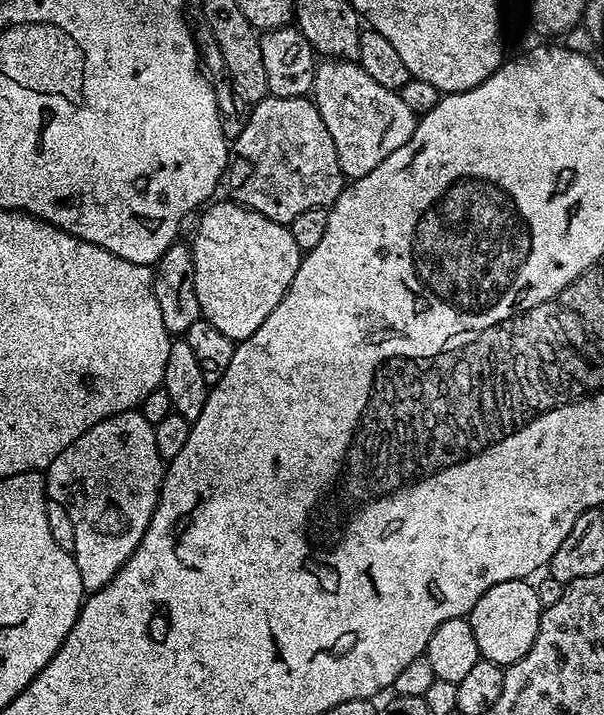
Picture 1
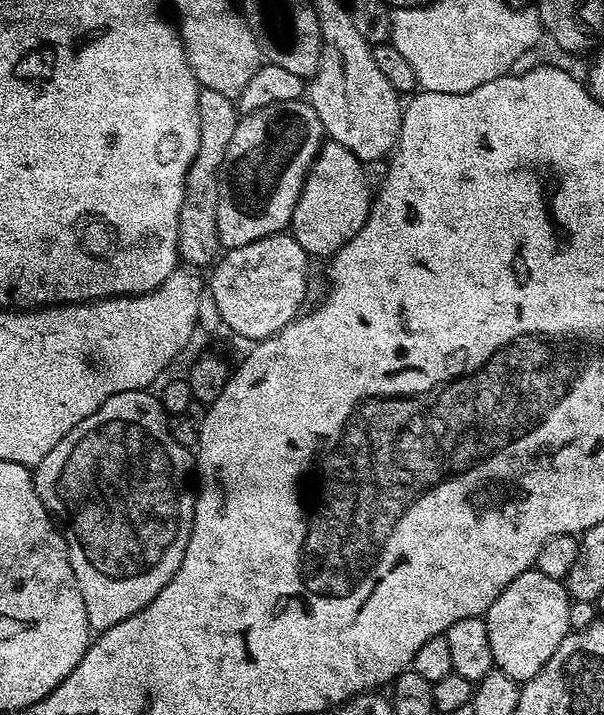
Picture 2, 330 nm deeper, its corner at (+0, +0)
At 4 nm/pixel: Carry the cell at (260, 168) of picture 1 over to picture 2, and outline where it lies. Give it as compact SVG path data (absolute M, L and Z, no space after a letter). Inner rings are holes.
M307 99L291 100L263 108L250 115L241 115L226 150L224 167L220 174L218 198L217 238L221 249L227 250L258 242L267 236L283 233L292 223L294 206L300 197L308 169L320 155L320 145L325 143L326 133L318 114Z

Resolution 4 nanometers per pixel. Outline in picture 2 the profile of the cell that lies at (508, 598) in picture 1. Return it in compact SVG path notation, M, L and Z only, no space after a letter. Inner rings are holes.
M529 570L514 578L510 586L502 589L486 613L493 665L511 680L533 680L570 631L569 603L567 587L546 574Z

